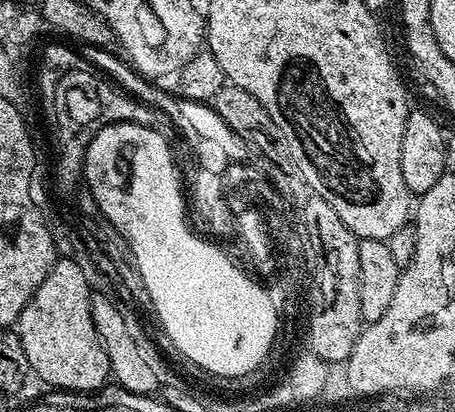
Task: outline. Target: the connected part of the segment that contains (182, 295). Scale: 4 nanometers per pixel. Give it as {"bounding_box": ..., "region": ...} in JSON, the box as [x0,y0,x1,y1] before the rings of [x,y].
{"bounding_box":[82,123,278,376],"region":[[[112,123],[109,127],[102,128],[90,141],[84,154],[82,179],[86,184],[86,189],[93,194],[103,218],[114,225],[114,229],[118,229],[118,233],[122,233],[122,237],[130,245],[130,253],[134,253],[138,273],[142,273],[142,281],[150,293],[151,310],[156,311],[157,317],[160,318],[161,329],[168,334],[169,341],[181,351],[179,354],[185,359],[194,361],[194,365],[211,367],[212,371],[236,376],[238,373],[248,372],[248,367],[253,367],[257,360],[261,359],[265,349],[272,351],[273,342],[277,342],[278,336],[273,330],[274,316],[270,310],[272,303],[268,303],[268,299],[264,299],[264,291],[260,291],[260,287],[252,287],[252,283],[248,283],[248,279],[244,279],[244,275],[240,275],[240,271],[233,270],[228,263],[224,263],[224,259],[220,259],[220,255],[216,255],[216,251],[213,251],[215,242],[201,237],[190,226],[189,216],[188,219],[184,216],[184,195],[180,192],[180,175],[176,172],[176,163],[172,160],[172,151],[168,148],[168,144],[170,144],[169,140],[154,133],[154,129],[146,129],[137,123]]]}

